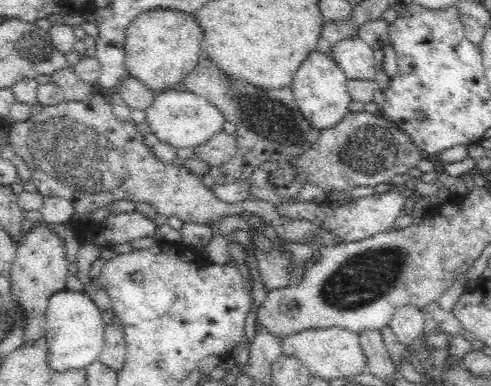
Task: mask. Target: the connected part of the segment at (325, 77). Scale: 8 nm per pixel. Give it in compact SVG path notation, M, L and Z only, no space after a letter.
M317 49L312 50L306 56L306 60L300 64L300 68L294 72L290 87L300 112L312 128L317 128L320 131L324 128L332 128L348 114L351 96L347 91L347 80L345 72L335 63L331 55L322 54Z

